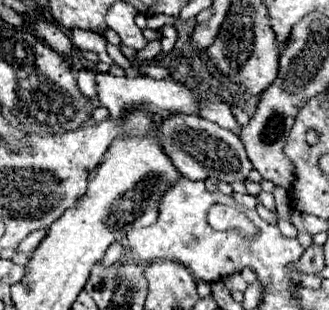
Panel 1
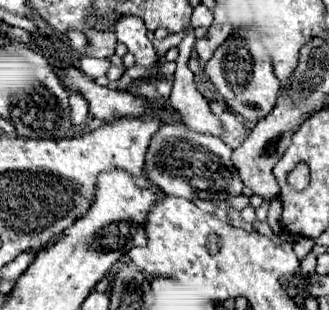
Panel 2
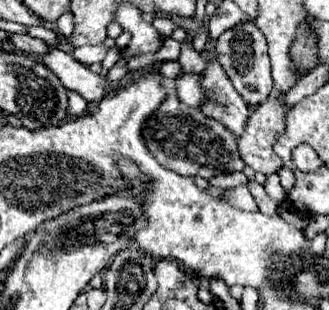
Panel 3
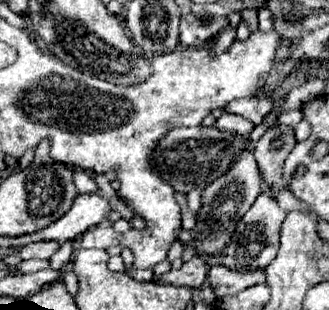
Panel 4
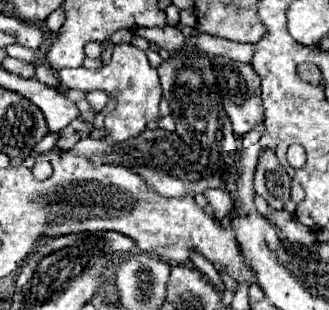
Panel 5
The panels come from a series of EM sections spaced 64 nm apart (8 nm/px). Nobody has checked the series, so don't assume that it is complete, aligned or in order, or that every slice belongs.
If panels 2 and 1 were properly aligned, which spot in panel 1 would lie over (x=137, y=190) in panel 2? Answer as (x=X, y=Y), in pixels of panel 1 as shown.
(x=143, y=167)

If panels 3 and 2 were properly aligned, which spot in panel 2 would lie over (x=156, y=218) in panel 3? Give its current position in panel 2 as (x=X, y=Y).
(x=146, y=234)

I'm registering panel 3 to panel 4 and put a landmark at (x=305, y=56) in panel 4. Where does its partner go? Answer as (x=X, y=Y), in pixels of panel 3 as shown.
(x=284, y=260)

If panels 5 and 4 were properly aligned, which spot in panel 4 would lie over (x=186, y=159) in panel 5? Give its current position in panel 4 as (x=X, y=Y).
(x=185, y=159)

